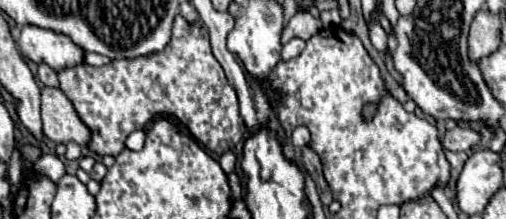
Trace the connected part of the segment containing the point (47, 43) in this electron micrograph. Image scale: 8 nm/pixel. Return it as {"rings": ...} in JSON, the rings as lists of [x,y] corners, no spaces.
{"rings":[[[22,26],[18,36],[20,52],[32,62],[48,64],[54,70],[64,70],[84,62],[84,50],[66,34],[58,34],[38,26]]]}

